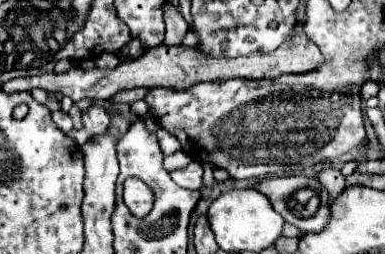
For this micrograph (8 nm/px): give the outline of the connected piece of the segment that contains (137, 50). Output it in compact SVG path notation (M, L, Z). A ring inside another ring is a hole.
M131 39L121 51L119 51L119 55L129 55L131 59L137 59L137 57L141 57L145 53L145 49L143 49L143 45L137 41L137 39Z

